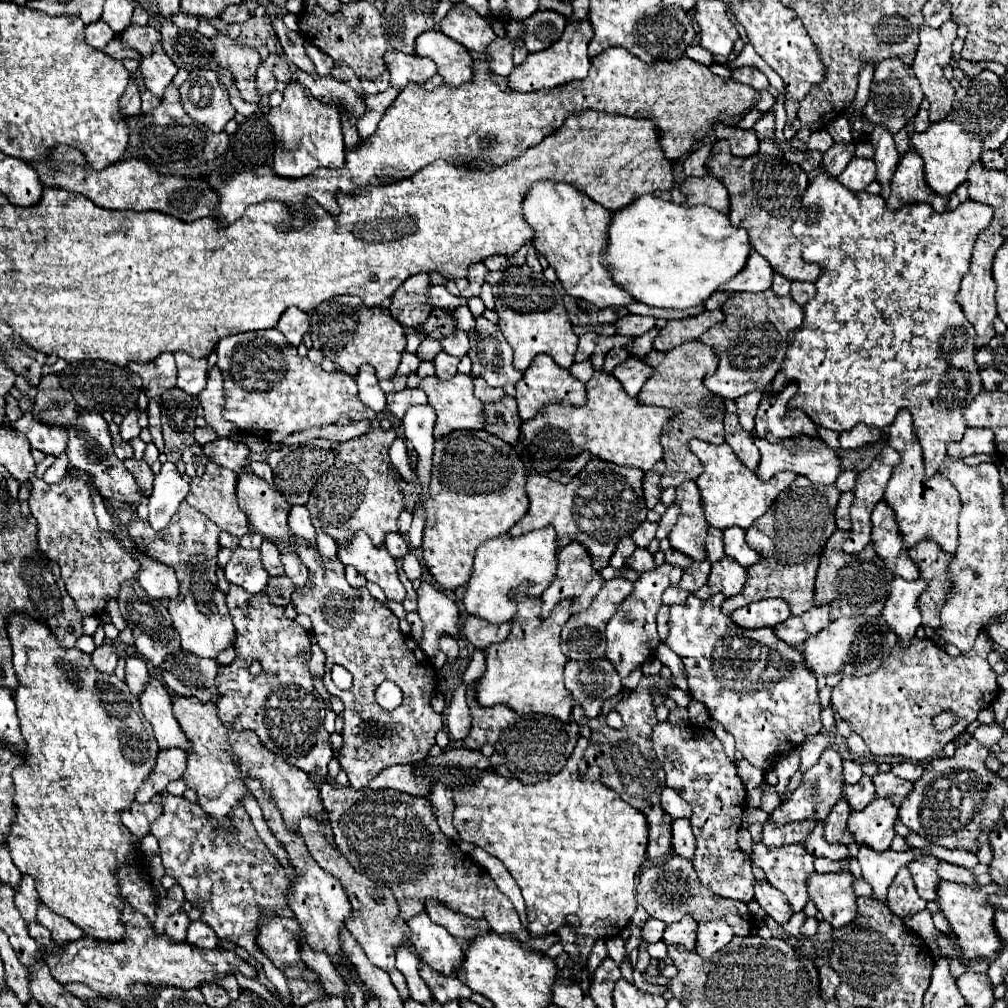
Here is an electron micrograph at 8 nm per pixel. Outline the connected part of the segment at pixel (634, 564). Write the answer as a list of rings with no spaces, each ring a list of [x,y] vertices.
[[[637,548],[635,554],[631,554],[631,558],[627,560],[627,566],[635,572],[647,572],[651,568],[655,568],[655,562],[653,562],[653,556],[649,554],[649,550],[645,548]]]

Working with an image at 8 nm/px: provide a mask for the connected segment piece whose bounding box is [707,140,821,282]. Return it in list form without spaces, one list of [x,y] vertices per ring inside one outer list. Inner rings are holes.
[[[717,140],[707,158],[707,172],[729,190],[731,224],[747,230],[749,244],[771,264],[773,272],[783,274],[791,282],[815,282],[815,278],[819,278],[819,266],[801,258],[801,244],[791,234],[791,224],[797,216],[795,206],[801,206],[801,198],[809,186],[809,176],[801,170],[801,166],[791,164],[781,156],[767,156],[761,152],[737,158],[729,152],[727,142]]]

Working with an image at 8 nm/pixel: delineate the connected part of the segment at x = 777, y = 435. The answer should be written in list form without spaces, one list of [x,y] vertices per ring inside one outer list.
[[[785,386],[779,398],[771,398],[765,392],[755,420],[755,434],[759,438],[765,438],[769,442],[777,442],[783,438],[797,438],[801,434],[809,438],[819,438],[817,426],[807,416],[801,416],[801,412],[787,410],[787,402],[793,396],[795,386]]]

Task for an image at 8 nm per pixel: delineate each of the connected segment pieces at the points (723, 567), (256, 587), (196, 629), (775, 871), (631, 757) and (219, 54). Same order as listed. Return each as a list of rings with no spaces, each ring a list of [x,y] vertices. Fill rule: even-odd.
[[[721,558],[719,562],[711,564],[711,574],[709,580],[703,588],[699,588],[695,592],[697,598],[707,600],[715,594],[723,594],[725,598],[731,598],[735,594],[739,594],[739,590],[743,588],[747,576],[745,576],[745,568],[739,566],[733,558]]]
[[[245,548],[233,550],[233,556],[225,566],[225,578],[227,582],[237,584],[251,594],[263,592],[269,582],[269,574],[267,570],[263,570],[263,564],[259,562],[259,550]]]
[[[185,500],[179,504],[165,530],[153,530],[151,524],[141,518],[133,520],[127,530],[137,550],[143,550],[143,554],[151,554],[151,558],[171,566],[179,578],[179,596],[169,600],[167,610],[175,630],[181,636],[183,650],[195,652],[201,658],[217,658],[217,654],[229,648],[235,640],[235,628],[231,616],[227,614],[225,594],[219,590],[215,576],[215,570],[219,568],[217,552],[221,530],[211,524],[205,514],[191,508]]]
[[[758,842],[750,856],[759,868],[763,868],[767,880],[787,896],[793,912],[801,912],[807,904],[805,882],[815,872],[811,854],[801,844],[768,848]]]
[[[643,676],[635,690],[621,690],[619,694],[607,698],[607,702],[601,708],[601,714],[589,720],[589,728],[591,728],[589,744],[593,746],[595,752],[595,764],[601,768],[601,782],[607,788],[615,790],[635,810],[645,814],[649,826],[647,858],[659,860],[671,854],[671,818],[667,818],[667,814],[661,814],[661,806],[659,806],[659,794],[665,788],[665,772],[659,766],[659,760],[655,758],[651,746],[651,730],[657,724],[657,716],[655,716],[653,694],[649,690],[649,684],[657,684],[669,690],[669,682],[663,680],[661,676]],[[611,710],[617,710],[621,714],[625,724],[621,730],[613,730],[607,726],[605,716]]]
[[[217,32],[213,42],[213,60],[219,68],[229,70],[235,76],[237,90],[245,102],[261,102],[255,90],[255,74],[259,68],[259,52],[251,46],[237,44],[223,32]]]

